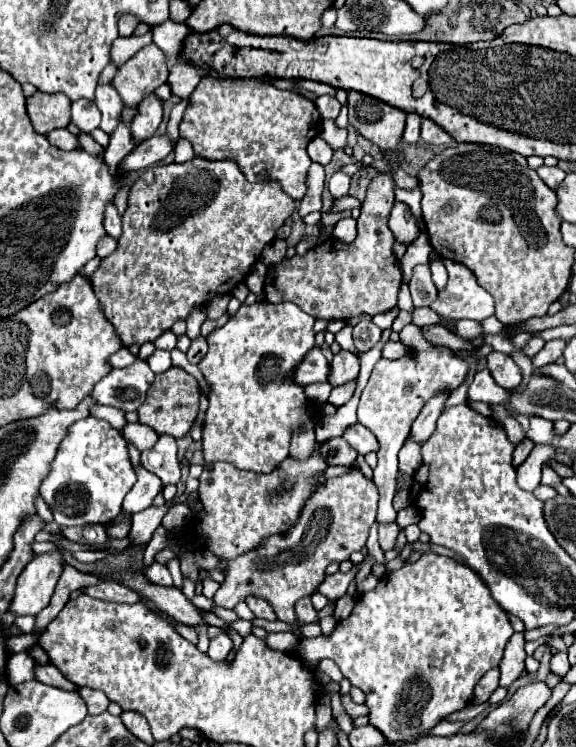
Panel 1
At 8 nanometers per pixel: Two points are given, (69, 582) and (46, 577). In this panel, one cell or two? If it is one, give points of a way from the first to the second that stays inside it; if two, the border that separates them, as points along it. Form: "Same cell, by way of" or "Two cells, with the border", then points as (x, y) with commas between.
Two cells, with the border (36, 617), (49, 606), (57, 582), (61, 577), (64, 561)

